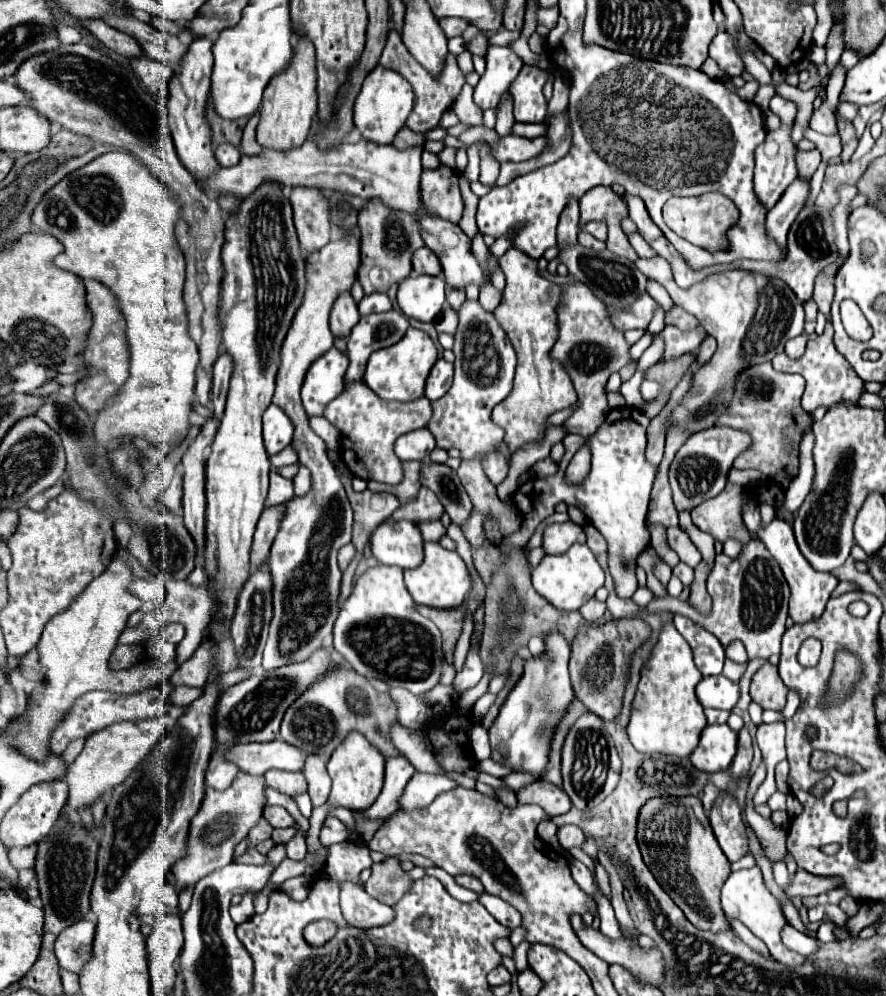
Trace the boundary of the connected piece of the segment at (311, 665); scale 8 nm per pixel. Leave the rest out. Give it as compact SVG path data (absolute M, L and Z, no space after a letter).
M319 649L299 665L287 665L273 671L259 669L249 679L225 689L215 705L215 717L213 717L215 745L275 741L279 735L279 723L283 719L283 713L291 705L291 701L295 701L295 697L299 697L299 693L303 693L303 689L311 685L311 681L315 681L319 673L323 673L327 663L333 663L331 655Z

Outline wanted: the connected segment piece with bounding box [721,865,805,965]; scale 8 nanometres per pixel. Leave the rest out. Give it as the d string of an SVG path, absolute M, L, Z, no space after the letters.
M755 865L751 869L741 869L741 871L735 871L729 875L729 879L725 881L723 889L721 889L721 907L725 911L727 917L735 917L739 919L741 923L745 923L753 935L757 935L767 947L769 947L769 953L783 961L785 965L801 965L805 961L803 955L795 953L795 951L789 951L783 943L781 943L781 937L779 937L779 931L783 929L783 925L787 923L785 917L783 917L783 911L779 909L775 897L765 889L763 885L763 877L761 877L761 869Z

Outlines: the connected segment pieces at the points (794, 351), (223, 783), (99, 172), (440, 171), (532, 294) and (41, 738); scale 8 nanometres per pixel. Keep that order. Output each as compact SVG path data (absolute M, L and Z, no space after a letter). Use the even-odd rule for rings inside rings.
M805 335L793 337L793 339L787 341L785 351L789 353L789 357L801 357L801 353L803 353L803 349L805 349L805 343L807 343L807 337L805 337Z
M219 745L215 757L211 757L211 761L207 765L207 773L205 773L207 789L217 789L217 791L229 789L239 771L235 765L231 765L229 761L223 761L223 757L219 757L219 753L223 753L223 749L227 749L227 745Z
M109 151L77 169L75 185L73 173L65 175L41 197L35 211L31 213L33 225L39 231L57 237L65 247L53 263L81 279L97 279L113 289L127 321L127 341L131 351L129 379L93 425L93 437L99 447L105 447L109 439L123 437L125 433L141 437L155 447L177 447L191 429L189 419L193 415L195 367L199 363L199 351L187 333L187 315L183 303L185 257L177 249L173 237L177 219L179 205L171 199L169 189L151 171L147 171L145 165L125 151ZM81 177L99 177L99 183L79 183Z
M441 165L437 169L423 169L421 207L425 213L443 217L443 219L457 224L464 210L459 175L453 173L447 165Z
M509 249L499 259L499 265L507 277L507 285L501 303L493 313L515 347L517 373L511 397L493 409L493 421L505 429L505 441L511 445L511 451L515 451L523 443L539 441L543 437L545 419L555 411L575 405L577 397L567 371L549 357L551 347L557 341L555 305L559 305L559 285L539 277L537 261L519 249Z
M115 557L109 567L99 577L95 577L65 611L47 621L41 641L37 645L39 663L45 669L43 685L39 691L35 689L27 697L25 713L9 721L7 727L1 731L1 737L13 749L19 749L19 753L23 753L25 757L31 757L39 763L47 759L47 753L51 753L49 741L53 731L73 709L77 697L85 695L87 691L111 689L114 693L135 693L139 689L157 685L164 678L170 678L177 669L178 665L172 661L137 665L127 671L109 671L107 659L117 645L117 637L125 629L127 617L143 605L139 597L129 593L131 583L131 565L125 559Z

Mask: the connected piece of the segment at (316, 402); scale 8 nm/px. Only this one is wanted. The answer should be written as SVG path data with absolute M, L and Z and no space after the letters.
M331 347L325 355L311 363L301 387L303 407L309 417L321 415L323 405L333 401L343 391L347 365L347 355L337 347Z

